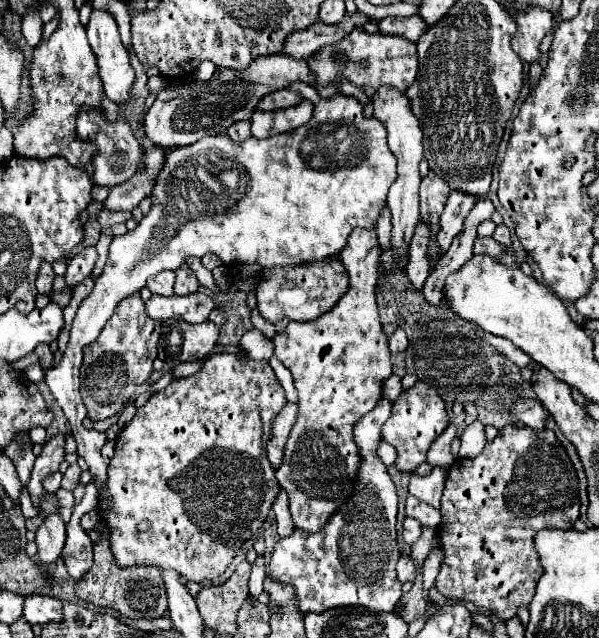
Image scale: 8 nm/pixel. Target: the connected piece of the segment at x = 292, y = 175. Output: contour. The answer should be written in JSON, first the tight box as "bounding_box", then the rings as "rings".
{"bounding_box":[45,95,395,499],"rings":[[[335,95],[331,99],[319,97],[319,107],[315,109],[311,123],[289,133],[271,135],[267,139],[249,137],[241,143],[235,143],[227,135],[213,135],[203,137],[193,145],[165,151],[163,167],[151,191],[151,211],[133,231],[111,241],[109,259],[103,267],[103,273],[73,319],[71,339],[61,363],[45,371],[47,387],[51,389],[55,401],[71,425],[71,433],[77,441],[77,455],[87,461],[89,473],[93,475],[99,489],[99,499],[103,499],[101,487],[107,479],[107,465],[101,459],[101,449],[109,439],[105,433],[91,431],[81,425],[81,421],[87,417],[87,409],[79,393],[79,367],[83,359],[83,347],[101,333],[101,327],[111,317],[115,305],[123,297],[143,289],[147,277],[163,269],[179,269],[187,257],[203,257],[211,253],[217,255],[227,269],[237,265],[301,265],[331,257],[343,249],[349,233],[355,227],[375,227],[393,181],[395,157],[387,147],[385,125],[375,117],[363,117],[363,105],[355,97],[347,95]]]}

